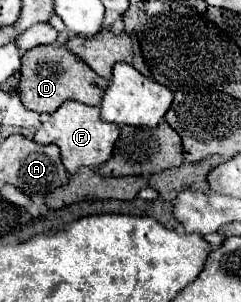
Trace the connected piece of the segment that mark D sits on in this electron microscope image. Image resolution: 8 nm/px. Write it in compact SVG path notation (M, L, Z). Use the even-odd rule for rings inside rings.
M59 44L35 46L21 56L21 80L17 86L17 94L21 102L33 112L51 114L67 100L99 106L105 88L107 88L107 80L95 74L87 64L81 62L81 58L77 58L65 46Z

